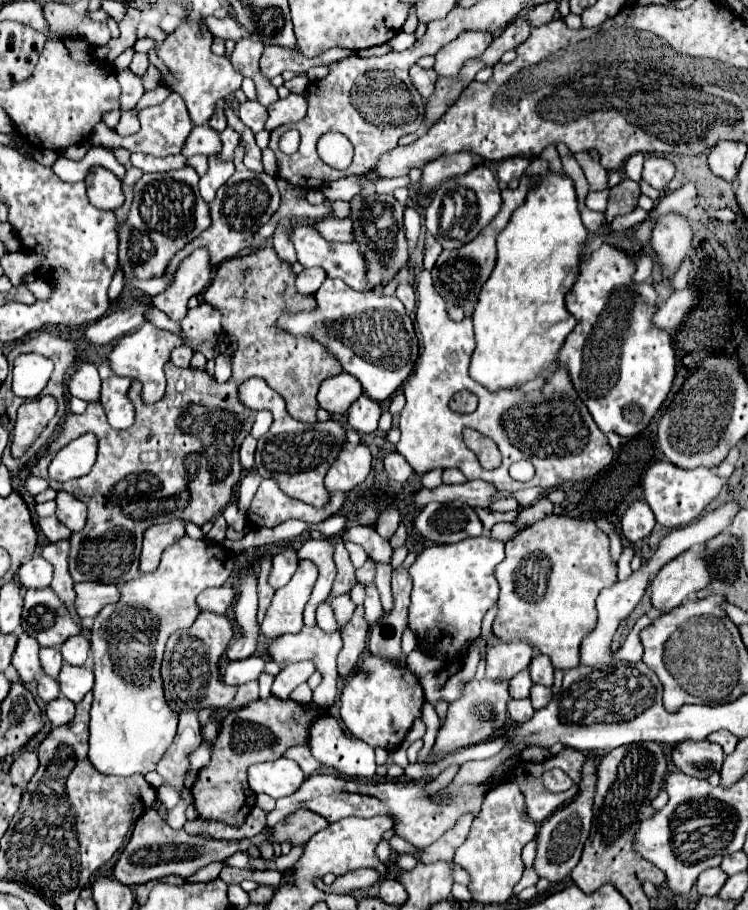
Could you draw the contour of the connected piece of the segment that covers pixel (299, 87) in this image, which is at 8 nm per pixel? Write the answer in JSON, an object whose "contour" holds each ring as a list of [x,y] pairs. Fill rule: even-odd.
{"contour":[[[298,74],[294,76],[290,82],[284,82],[284,86],[292,92],[292,94],[302,94],[308,86],[308,76],[306,74]]]}

